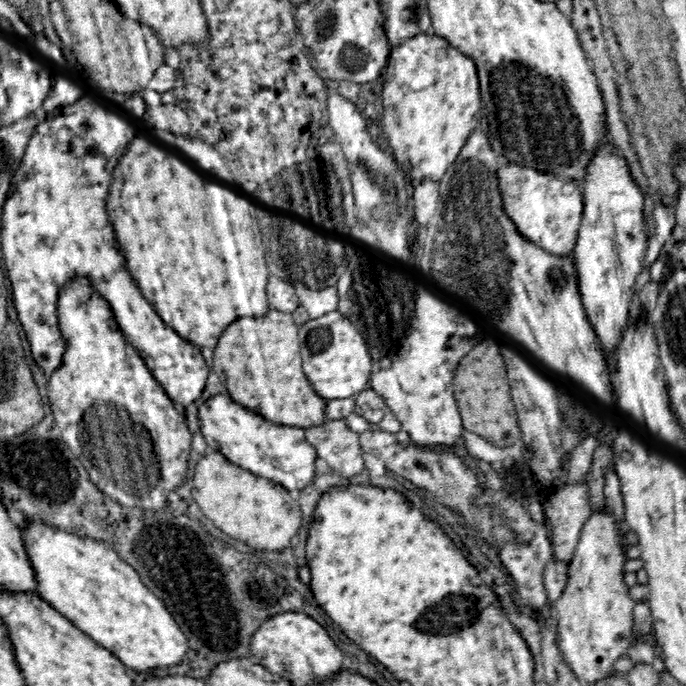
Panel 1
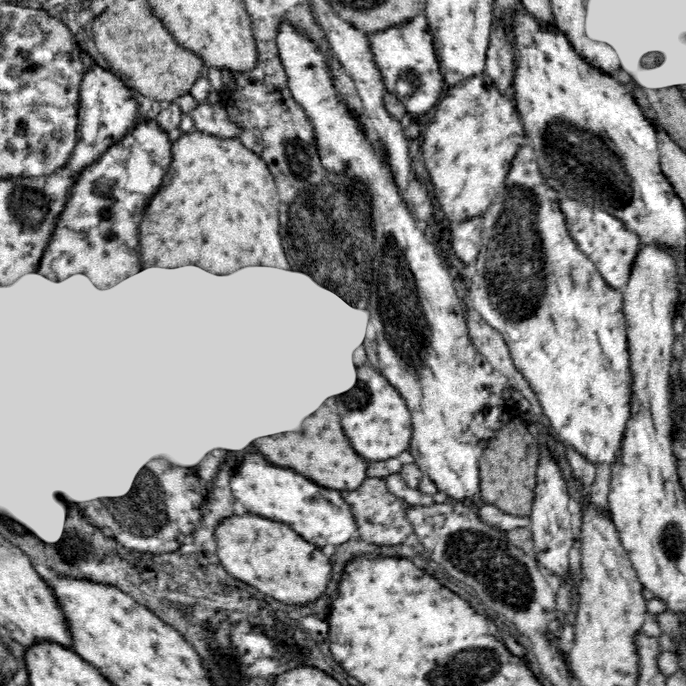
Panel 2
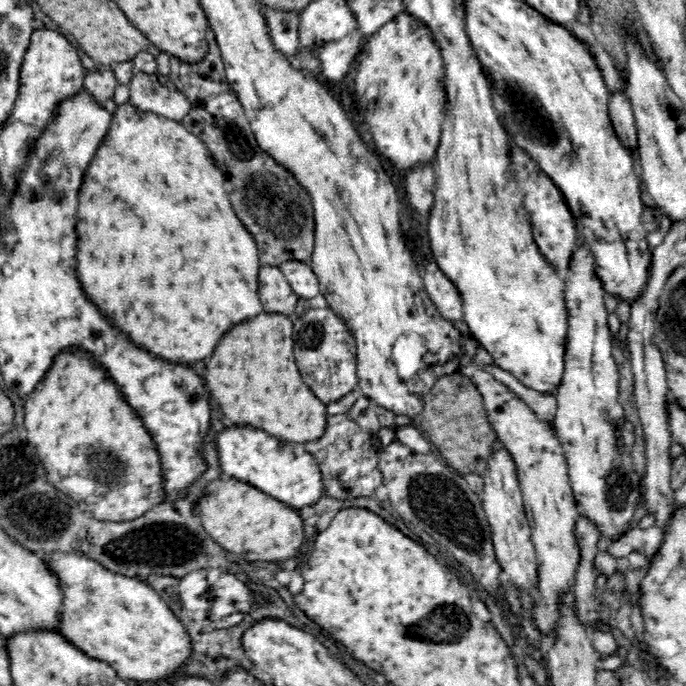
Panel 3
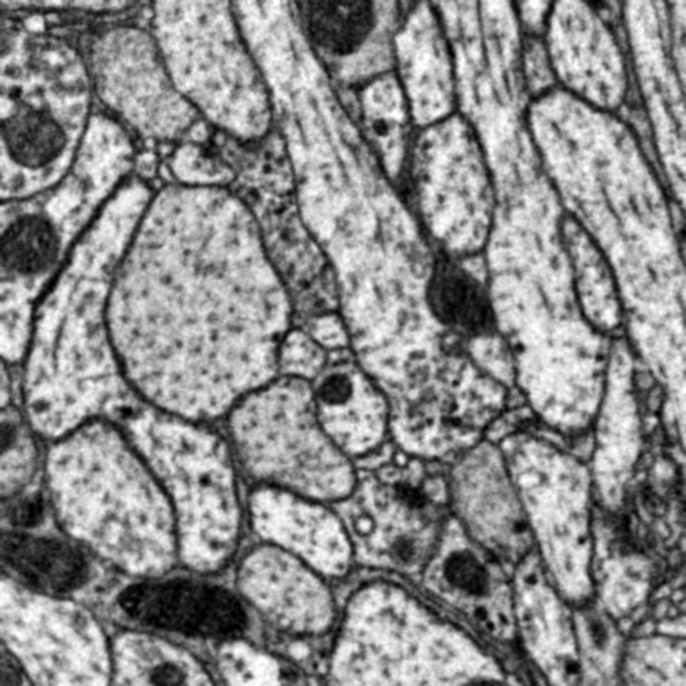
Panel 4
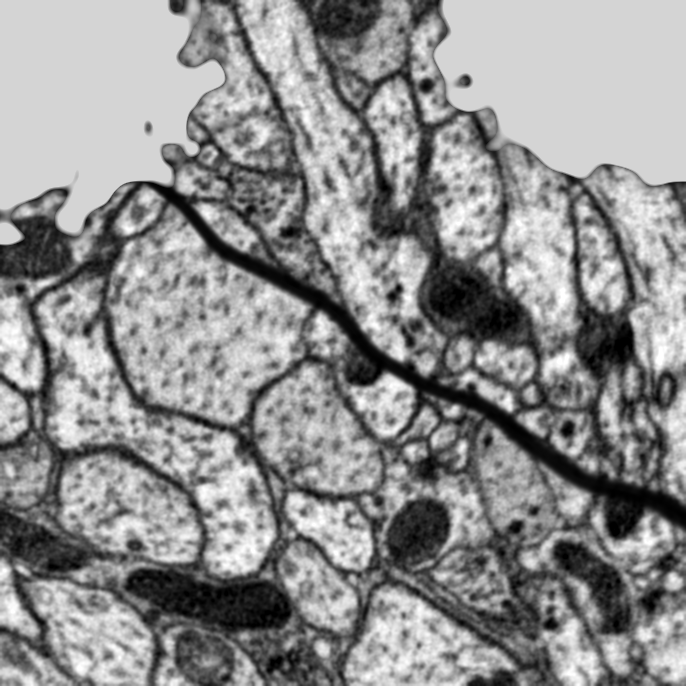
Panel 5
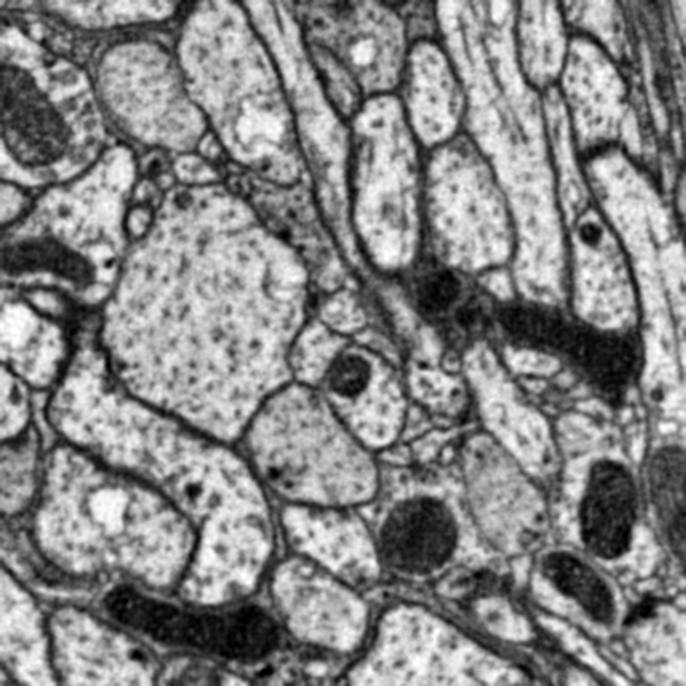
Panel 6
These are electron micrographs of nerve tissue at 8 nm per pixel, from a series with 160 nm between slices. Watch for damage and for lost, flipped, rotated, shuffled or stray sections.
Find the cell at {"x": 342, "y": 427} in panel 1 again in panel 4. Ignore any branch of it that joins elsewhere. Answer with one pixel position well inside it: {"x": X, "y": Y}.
{"x": 401, "y": 541}

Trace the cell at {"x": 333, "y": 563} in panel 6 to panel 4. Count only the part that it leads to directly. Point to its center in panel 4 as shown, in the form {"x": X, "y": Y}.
{"x": 304, "y": 527}

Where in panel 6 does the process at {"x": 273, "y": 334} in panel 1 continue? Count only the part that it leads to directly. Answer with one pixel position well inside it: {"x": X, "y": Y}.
{"x": 299, "y": 448}

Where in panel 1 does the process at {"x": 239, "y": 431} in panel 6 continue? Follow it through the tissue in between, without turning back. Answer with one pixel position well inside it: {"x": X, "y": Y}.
{"x": 181, "y": 204}

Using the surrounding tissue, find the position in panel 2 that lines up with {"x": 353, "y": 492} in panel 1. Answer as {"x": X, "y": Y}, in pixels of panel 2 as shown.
{"x": 375, "y": 548}

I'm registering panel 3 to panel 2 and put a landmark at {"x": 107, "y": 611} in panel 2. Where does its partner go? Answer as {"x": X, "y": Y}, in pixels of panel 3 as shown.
{"x": 75, "y": 571}

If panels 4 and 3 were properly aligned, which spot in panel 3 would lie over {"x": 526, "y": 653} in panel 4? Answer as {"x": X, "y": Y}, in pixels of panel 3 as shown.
{"x": 497, "y": 588}

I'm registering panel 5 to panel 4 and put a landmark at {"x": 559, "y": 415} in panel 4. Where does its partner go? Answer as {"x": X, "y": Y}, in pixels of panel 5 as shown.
{"x": 560, "y": 420}

